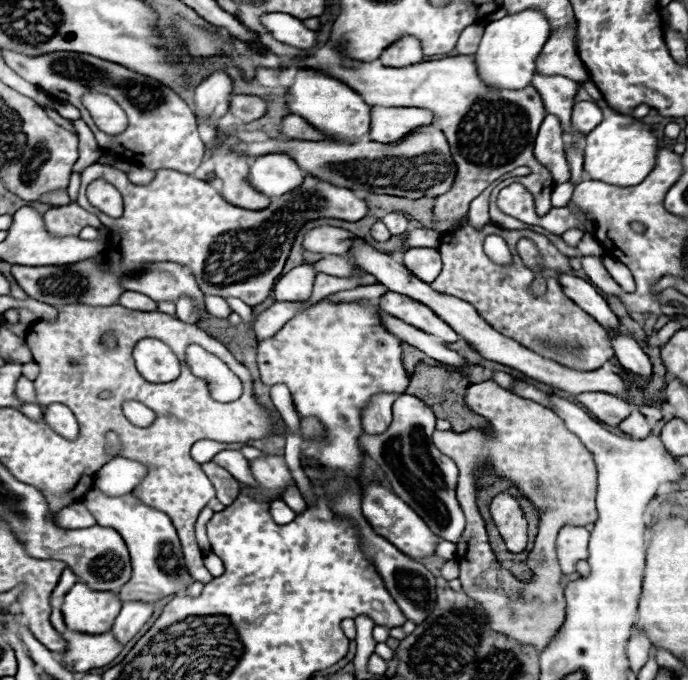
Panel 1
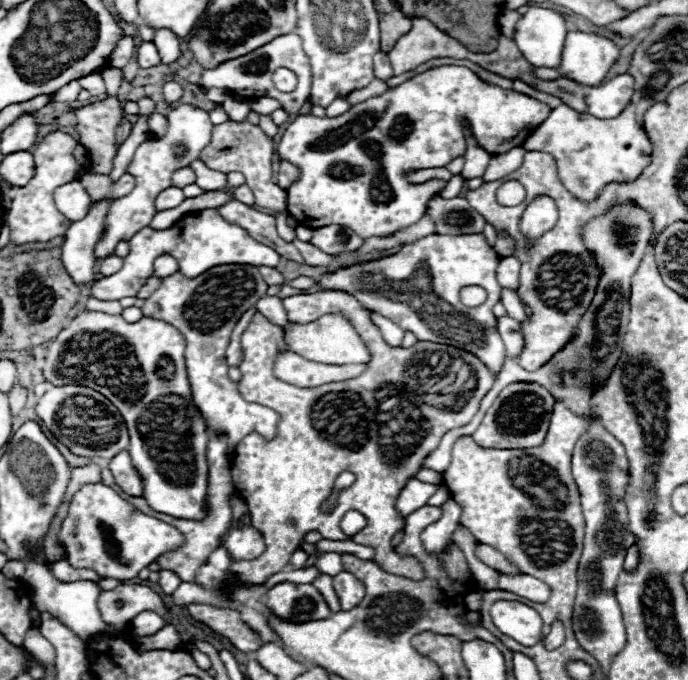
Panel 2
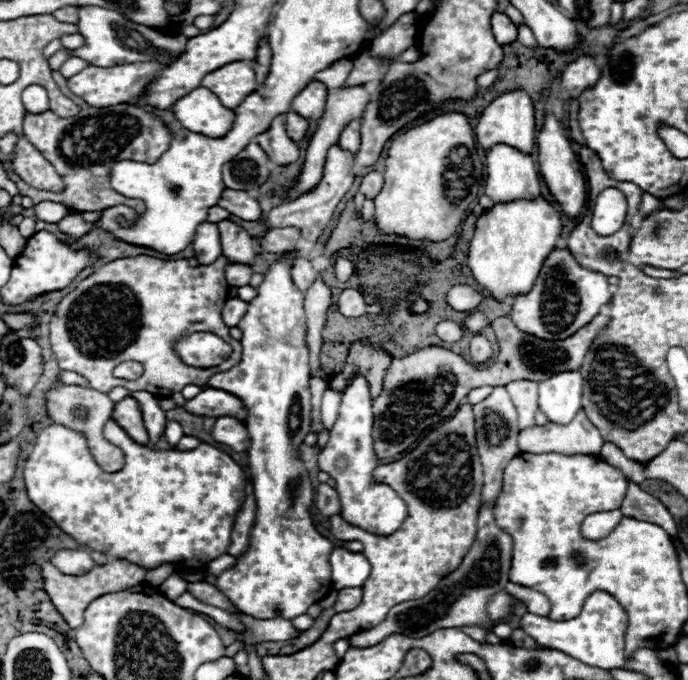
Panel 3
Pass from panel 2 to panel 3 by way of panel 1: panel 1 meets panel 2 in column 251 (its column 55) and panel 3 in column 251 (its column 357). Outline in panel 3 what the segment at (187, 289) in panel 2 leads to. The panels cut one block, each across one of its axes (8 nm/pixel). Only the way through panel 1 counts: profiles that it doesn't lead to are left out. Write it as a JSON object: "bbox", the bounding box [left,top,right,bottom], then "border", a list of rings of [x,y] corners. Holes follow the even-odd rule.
{"bbox":[218,190,262,222],"border":[[[226,190],[222,194],[222,200],[218,202],[218,206],[226,208],[230,214],[234,214],[234,216],[238,216],[242,220],[256,222],[256,220],[262,218],[262,208],[260,208],[258,200],[252,198],[244,190]]]}

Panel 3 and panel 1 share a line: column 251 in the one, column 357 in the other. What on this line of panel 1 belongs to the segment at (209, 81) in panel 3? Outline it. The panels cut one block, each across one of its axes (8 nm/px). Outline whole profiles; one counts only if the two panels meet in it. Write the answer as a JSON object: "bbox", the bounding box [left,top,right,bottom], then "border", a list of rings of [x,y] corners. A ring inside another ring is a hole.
{"bbox":[316,56,554,220],"border":[[[450,56],[432,62],[418,62],[406,68],[382,66],[380,60],[356,62],[352,68],[342,62],[336,64],[316,64],[316,72],[328,72],[336,80],[354,88],[368,106],[416,106],[434,112],[434,126],[442,128],[450,142],[452,158],[458,166],[454,178],[454,220],[468,216],[466,204],[470,204],[486,186],[490,186],[502,174],[518,168],[530,166],[532,174],[526,178],[526,188],[536,200],[536,212],[544,216],[552,204],[550,194],[554,180],[550,170],[538,160],[534,160],[534,136],[546,110],[542,106],[540,94],[528,86],[522,90],[494,90],[488,88],[476,72],[474,56]]]}

